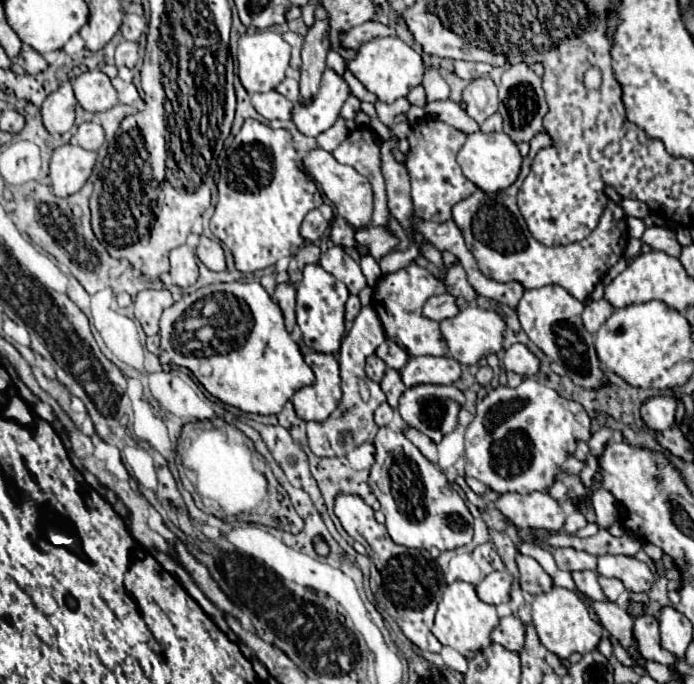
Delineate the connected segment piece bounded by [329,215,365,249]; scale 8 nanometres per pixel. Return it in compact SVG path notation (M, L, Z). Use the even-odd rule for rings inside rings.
M337 215L335 219L333 219L333 225L331 225L331 233L329 233L329 237L331 237L331 241L335 243L335 245L339 245L339 247L355 247L355 249L365 249L359 241L355 241L355 233L357 229L353 227L353 225L349 225L341 215Z

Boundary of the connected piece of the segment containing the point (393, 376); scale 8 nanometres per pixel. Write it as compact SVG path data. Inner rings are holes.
M389 369L387 375L385 375L383 381L381 381L381 389L383 389L383 393L387 395L387 403L389 403L393 409L397 409L397 401L399 401L399 397L401 397L403 391L405 391L405 385L403 385L403 381L401 381L399 371Z

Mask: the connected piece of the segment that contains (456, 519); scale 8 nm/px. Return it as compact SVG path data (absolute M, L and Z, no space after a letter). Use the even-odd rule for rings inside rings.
M381 427L373 443L377 453L369 475L369 485L387 517L385 525L391 539L397 545L425 551L431 547L447 551L471 543L473 517L465 501L449 485L443 471L433 467L431 461L427 461L401 431Z

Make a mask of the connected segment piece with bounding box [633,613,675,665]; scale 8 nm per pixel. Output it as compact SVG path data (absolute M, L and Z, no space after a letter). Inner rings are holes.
M647 613L633 619L633 639L637 643L637 653L645 661L657 661L663 665L675 663L675 657L669 651L663 651L659 645L659 621Z

